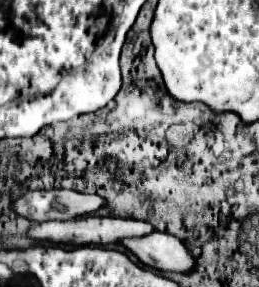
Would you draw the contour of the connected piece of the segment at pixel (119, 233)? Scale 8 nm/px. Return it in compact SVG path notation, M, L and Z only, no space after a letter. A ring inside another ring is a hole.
M83 216L83 218L75 218L75 220L67 220L67 222L41 222L41 224L33 224L33 228L29 230L29 236L35 240L49 240L49 242L57 242L57 244L75 244L75 246L87 246L87 244L117 244L125 238L139 238L139 236L147 236L155 232L155 228L145 222L145 220L131 220L131 218L113 218L113 216Z

